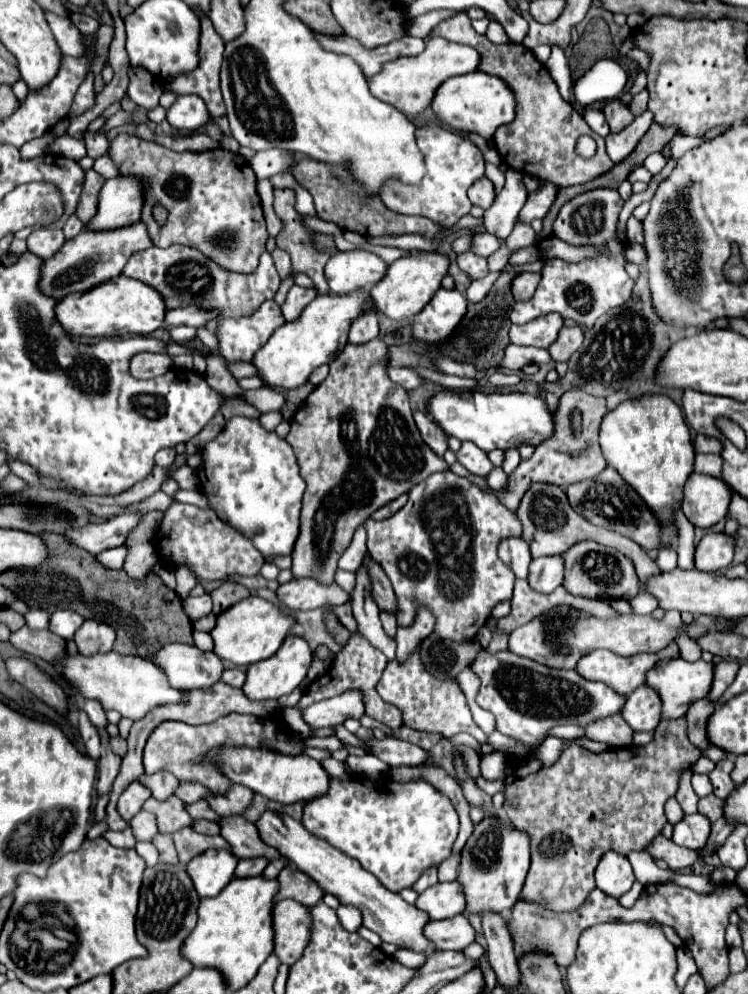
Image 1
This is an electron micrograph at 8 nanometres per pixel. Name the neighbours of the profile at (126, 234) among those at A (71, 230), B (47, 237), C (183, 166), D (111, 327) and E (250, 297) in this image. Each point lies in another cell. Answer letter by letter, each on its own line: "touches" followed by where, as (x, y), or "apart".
A: touches (74, 236)
B: touches (56, 252)
C: touches (147, 232)
D: touches (91, 287)
E: touches (132, 254)

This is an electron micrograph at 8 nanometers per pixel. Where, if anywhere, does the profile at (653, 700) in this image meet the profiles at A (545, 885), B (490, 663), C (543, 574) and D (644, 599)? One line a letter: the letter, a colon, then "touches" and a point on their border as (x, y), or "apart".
A: touches (657, 724)
B: touches (624, 704)
C: apart
D: apart

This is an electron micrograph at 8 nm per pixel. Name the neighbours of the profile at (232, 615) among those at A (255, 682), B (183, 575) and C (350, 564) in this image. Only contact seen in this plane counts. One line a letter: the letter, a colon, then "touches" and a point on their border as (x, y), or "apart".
A: touches (271, 655)
B: apart
C: apart

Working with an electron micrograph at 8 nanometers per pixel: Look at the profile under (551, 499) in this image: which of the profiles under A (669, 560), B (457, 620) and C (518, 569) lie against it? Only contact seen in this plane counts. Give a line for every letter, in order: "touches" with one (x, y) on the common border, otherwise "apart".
A: touches (658, 566)
B: touches (520, 521)
C: touches (528, 545)

